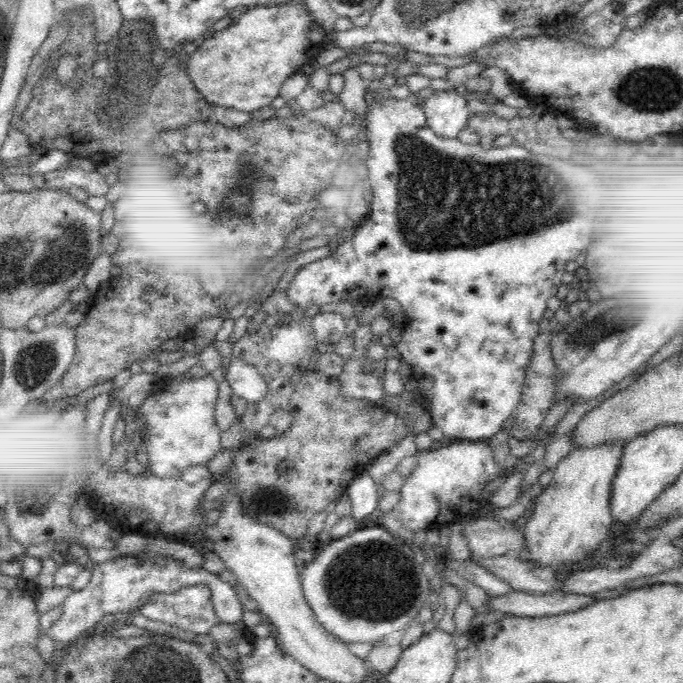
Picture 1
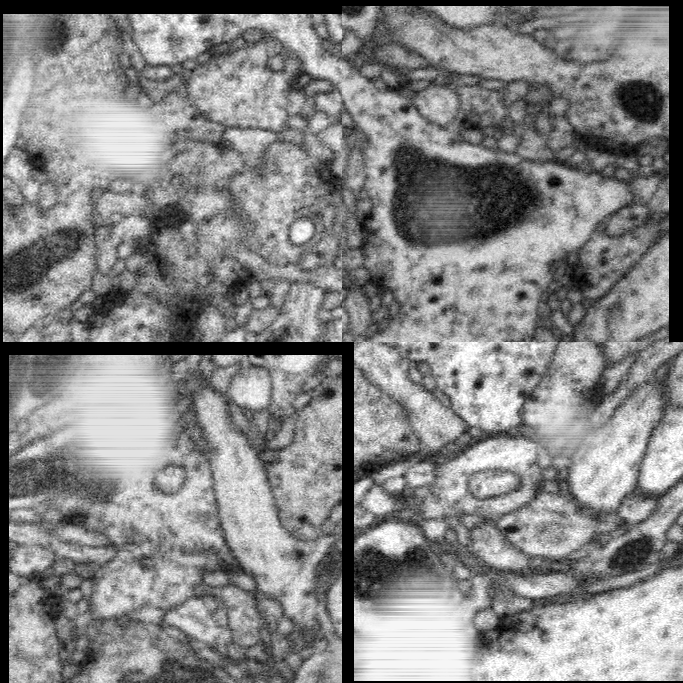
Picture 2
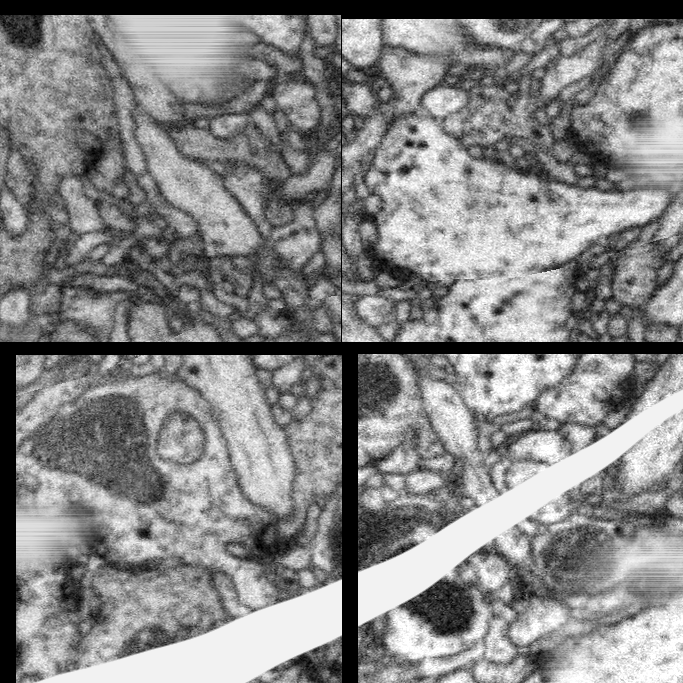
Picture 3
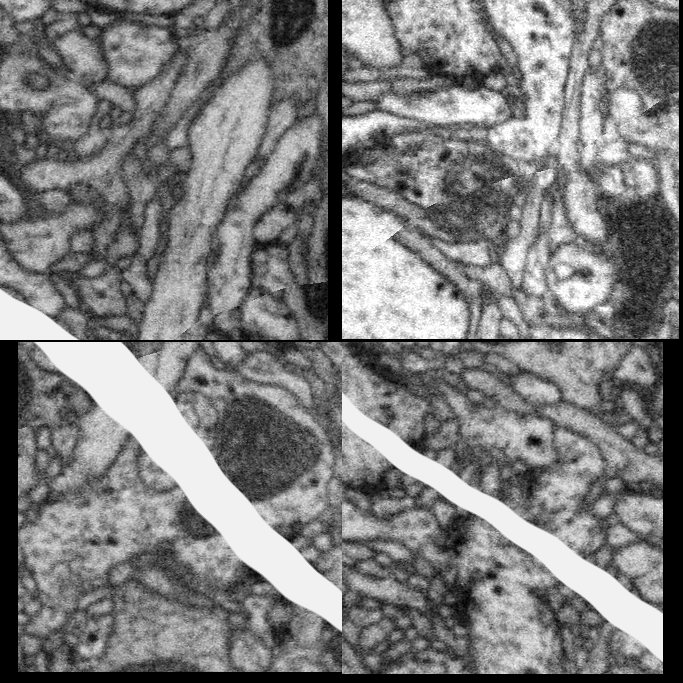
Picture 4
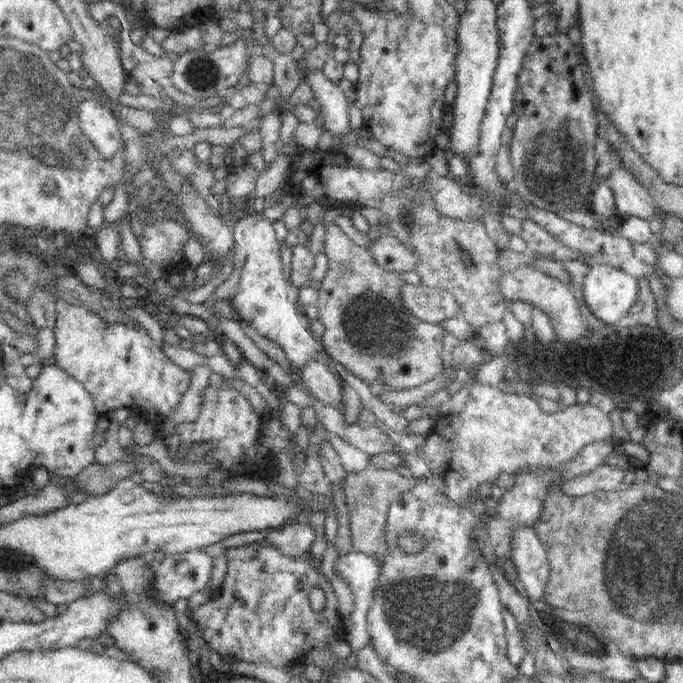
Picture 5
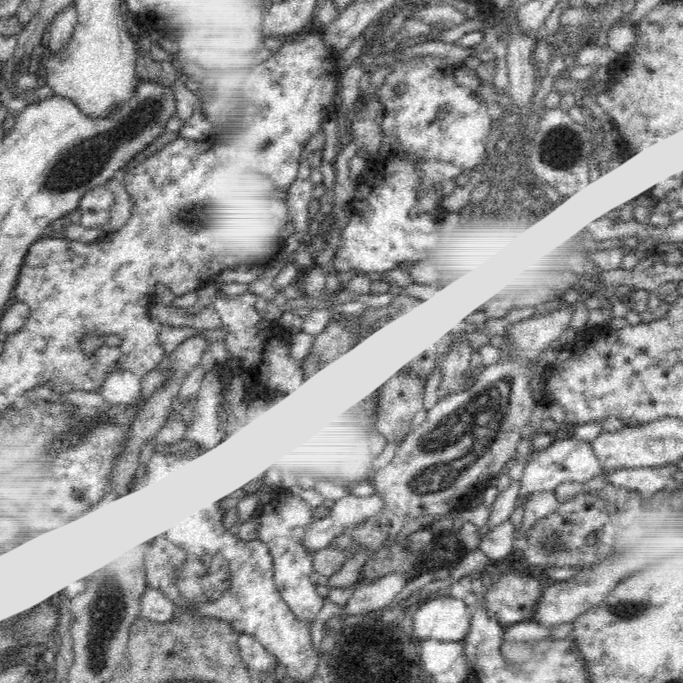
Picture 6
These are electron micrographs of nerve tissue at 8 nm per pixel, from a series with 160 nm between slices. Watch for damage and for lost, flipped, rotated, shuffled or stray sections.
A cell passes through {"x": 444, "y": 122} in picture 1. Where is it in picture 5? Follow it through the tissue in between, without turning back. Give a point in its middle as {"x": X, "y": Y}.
{"x": 98, "y": 123}

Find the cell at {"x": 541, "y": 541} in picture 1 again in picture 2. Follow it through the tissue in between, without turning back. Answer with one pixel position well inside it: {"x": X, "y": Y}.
{"x": 603, "y": 473}

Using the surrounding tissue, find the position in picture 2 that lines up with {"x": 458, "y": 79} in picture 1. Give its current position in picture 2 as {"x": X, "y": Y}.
{"x": 443, "y": 84}

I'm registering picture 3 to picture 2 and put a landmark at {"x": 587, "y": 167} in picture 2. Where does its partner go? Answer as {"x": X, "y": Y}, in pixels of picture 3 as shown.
{"x": 583, "y": 182}

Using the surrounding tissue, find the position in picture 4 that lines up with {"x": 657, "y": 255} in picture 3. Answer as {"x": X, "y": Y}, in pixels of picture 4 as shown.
{"x": 368, "y": 577}

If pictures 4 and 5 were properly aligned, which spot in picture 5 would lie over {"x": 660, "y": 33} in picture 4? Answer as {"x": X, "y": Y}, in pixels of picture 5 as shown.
{"x": 356, "y": 323}

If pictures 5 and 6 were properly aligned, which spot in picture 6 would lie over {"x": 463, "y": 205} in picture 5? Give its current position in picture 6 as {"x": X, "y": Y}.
{"x": 497, "y": 462}

